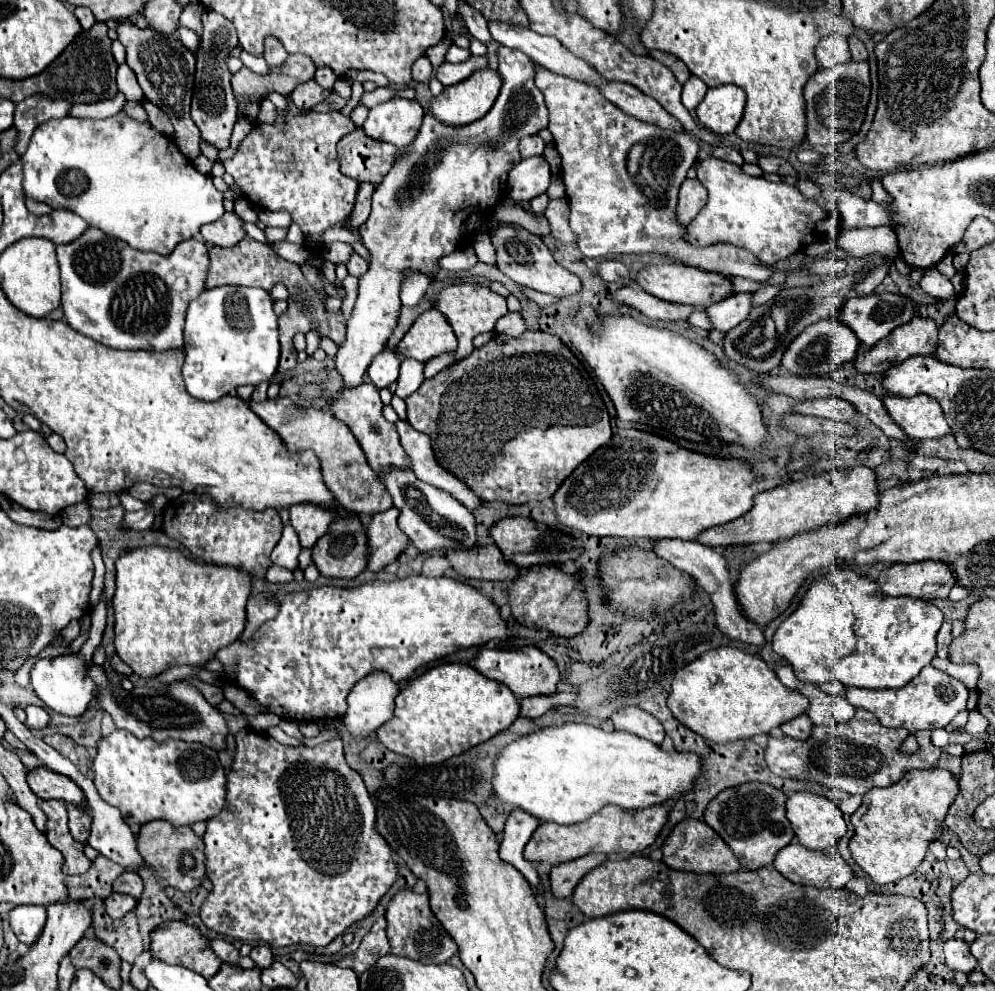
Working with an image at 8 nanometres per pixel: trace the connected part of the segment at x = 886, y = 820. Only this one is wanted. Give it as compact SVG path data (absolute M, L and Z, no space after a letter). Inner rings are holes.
M941 767L915 769L891 787L867 791L861 807L851 815L855 835L849 849L853 859L879 885L911 875L923 861L927 847L941 837L947 809L957 795L957 779L949 769Z

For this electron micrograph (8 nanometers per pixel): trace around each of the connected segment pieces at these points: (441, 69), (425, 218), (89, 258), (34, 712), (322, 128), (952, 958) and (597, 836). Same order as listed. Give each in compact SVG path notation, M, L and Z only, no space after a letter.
M471 56L463 63L443 63L437 67L435 77L445 85L457 85L461 81L465 81L467 77L471 77L475 71L485 69L489 65L487 56Z
M499 45L497 55L499 55L497 71L501 75L503 85L491 111L483 119L467 127L447 127L439 123L435 117L425 115L419 135L397 159L399 163L393 165L393 169L385 175L385 179L381 181L381 185L377 185L373 193L373 211L367 223L359 227L363 245L371 251L371 263L369 271L359 279L359 297L347 323L347 341L341 345L337 353L337 371L343 379L343 389L353 389L365 381L365 371L371 359L385 347L387 339L395 329L401 309L399 285L403 269L415 269L433 277L433 273L439 269L437 259L453 253L463 243L463 223L467 221L465 215L489 213L495 207L495 203L505 197L507 173L517 165L515 153L519 139L539 133L549 123L549 113L543 95L533 83L537 65L525 53L503 45Z
M89 227L79 239L57 247L57 259L61 267L61 307L67 323L113 349L145 349L165 351L183 347L183 323L187 305L199 297L205 283L209 265L207 247L197 239L179 243L171 255L163 257L157 253L143 253L131 249L127 243L105 235L103 231Z
M29 705L25 711L27 711L25 725L27 725L29 729L43 729L43 727L49 723L49 715L47 715L45 709L35 707L35 705Z
M291 97L285 99L287 99L287 109L277 111L277 119L273 123L257 123L251 129L251 133L239 143L235 155L223 161L223 165L227 173L233 175L237 187L241 189L241 195L247 201L251 201L255 207L269 211L289 211L293 223L297 223L305 235L305 247L313 255L319 255L323 247L323 233L329 227L347 227L345 221L351 217L355 205L359 183L351 177L345 177L339 171L339 157L335 151L337 141L343 135L347 135L351 129L355 129L355 125L341 111L329 111L329 113L303 111L291 103Z
M949 939L943 947L945 951L945 965L953 971L963 971L963 973L971 973L977 967L975 957L971 957L969 953L969 945L963 939Z
M657 803L655 807L647 807L643 811L625 811L623 807L605 805L601 811L597 811L583 823L575 823L575 825L541 823L535 829L535 833L523 853L533 863L549 861L551 865L571 861L571 859L583 857L587 853L605 853L605 855L637 853L649 845L653 845L659 831L667 823L667 817L669 817L669 809L663 803Z

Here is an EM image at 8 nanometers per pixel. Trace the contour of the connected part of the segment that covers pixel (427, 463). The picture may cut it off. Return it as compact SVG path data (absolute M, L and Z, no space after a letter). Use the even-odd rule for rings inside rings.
M397 421L395 429L399 433L401 447L405 449L405 453L411 459L411 469L421 481L431 483L431 485L451 493L467 509L475 509L483 503L467 485L463 485L463 481L459 481L457 477L453 477L451 473L447 473L445 469L441 469L437 465L433 449L431 449L431 441L427 435L413 429L407 421Z

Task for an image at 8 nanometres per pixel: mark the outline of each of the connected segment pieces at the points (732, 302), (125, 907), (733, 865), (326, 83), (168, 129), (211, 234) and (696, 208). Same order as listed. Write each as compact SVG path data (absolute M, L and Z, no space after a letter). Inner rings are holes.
M735 293L727 299L721 299L707 307L707 315L713 321L713 327L719 331L731 331L735 329L753 309L753 293Z
M113 893L111 897L105 899L105 909L107 909L107 915L113 917L113 919L121 919L123 915L127 915L133 907L137 905L137 901L129 895L119 895L119 893Z
M683 819L675 825L671 835L665 839L663 847L663 863L671 869L693 871L693 873L729 873L741 867L739 859L727 847L727 843L705 823L699 819Z
M319 67L317 73L315 73L315 81L325 87L325 89L333 89L333 83L337 81L339 77L335 75L335 71L331 71L329 67Z
M143 99L143 109L145 109L147 117L149 117L149 123L151 123L159 133L163 133L163 135L167 135L167 137L171 137L171 135L175 133L173 127L171 127L171 121L167 121L167 115L163 115L163 111L161 111L159 107L155 107L149 99Z
M225 213L223 219L203 225L201 227L201 239L215 247L233 247L245 237L245 231L241 227L241 219L235 213Z
M685 179L679 189L679 205L677 205L677 219L683 225L689 225L691 219L705 207L707 203L707 189L697 179Z

